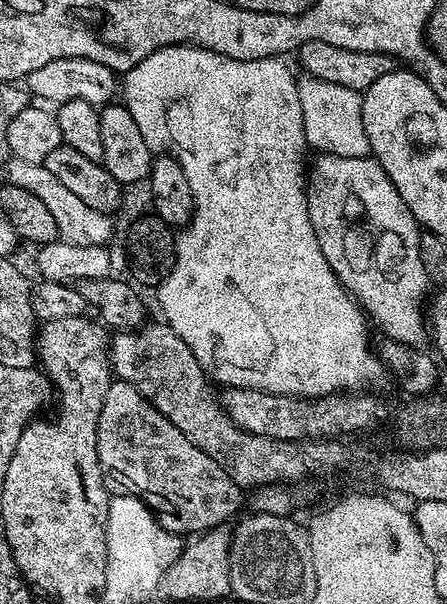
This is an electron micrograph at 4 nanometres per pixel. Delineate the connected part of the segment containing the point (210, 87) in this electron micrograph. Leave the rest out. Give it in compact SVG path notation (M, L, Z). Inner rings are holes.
M170 44L159 48L149 58L137 62L135 68L129 69L121 84L121 100L133 114L133 122L141 130L141 138L151 147L152 153L163 154L170 150L179 161L185 178L189 178L189 190L193 190L195 210L186 226L178 229L175 238L175 265L163 283L158 285L159 304L163 307L162 319L193 350L193 358L207 371L212 381L223 386L236 388L256 388L262 392L272 392L282 396L300 398L318 398L359 390L362 384L371 384L385 369L380 357L371 349L371 336L367 333L368 317L355 303L354 296L344 288L343 283L333 274L325 254L321 254L321 242L309 222L307 205L307 177L309 159L307 160L307 140L319 154L337 154L341 158L361 158L371 151L369 138L365 134L365 122L361 118L362 95L349 86L337 86L337 82L325 82L321 78L300 75L299 88L295 85L295 76L287 65L286 59L278 56L260 60L238 60L210 52L208 48L197 48L193 44Z

